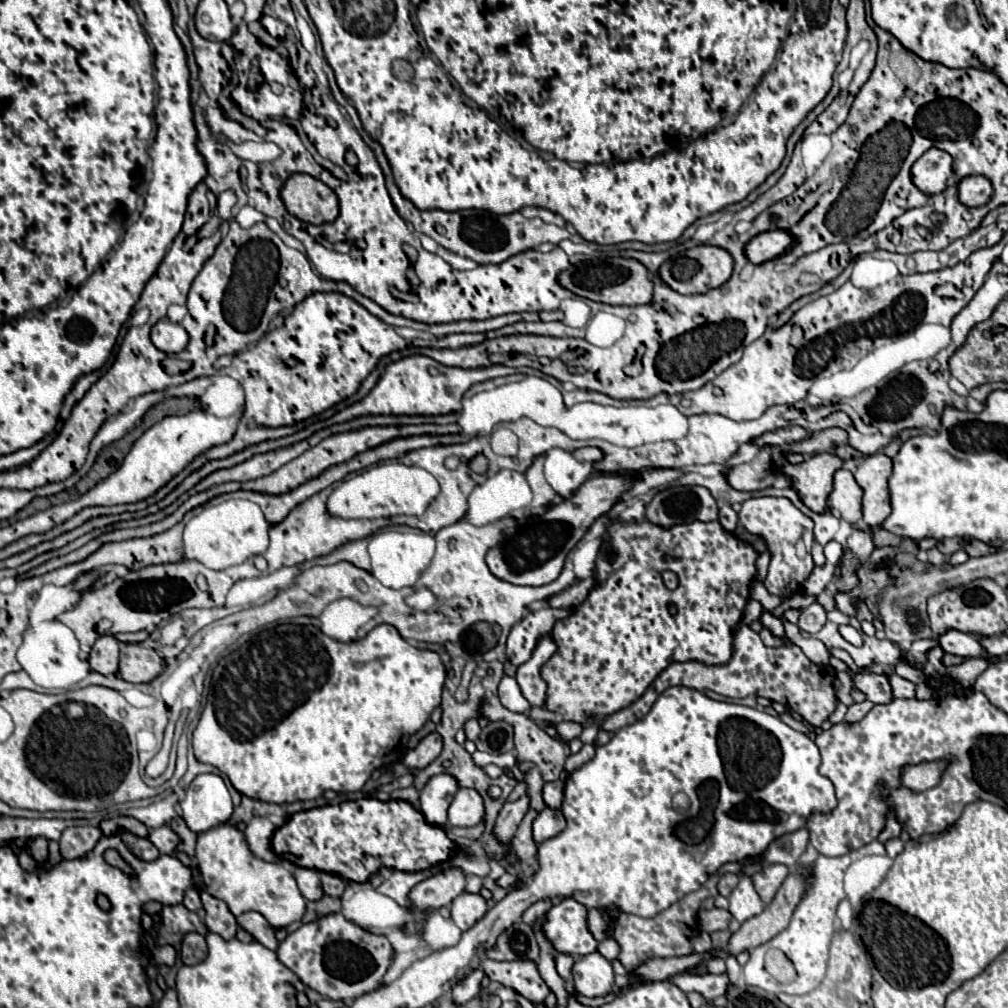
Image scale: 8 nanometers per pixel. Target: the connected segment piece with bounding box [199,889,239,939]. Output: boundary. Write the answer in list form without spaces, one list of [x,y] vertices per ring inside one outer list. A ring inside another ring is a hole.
[[[203,889],[199,893],[201,893],[203,907],[207,911],[207,917],[205,917],[207,929],[213,931],[213,933],[217,933],[217,935],[221,935],[223,939],[233,939],[235,933],[237,933],[237,929],[239,929],[233,913],[227,909],[227,905],[221,899],[211,897]]]

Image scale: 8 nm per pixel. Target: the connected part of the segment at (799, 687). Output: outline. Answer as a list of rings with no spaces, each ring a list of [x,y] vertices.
[[[739,623],[733,631],[733,655],[725,665],[705,665],[699,661],[685,661],[685,663],[671,663],[667,669],[663,669],[657,679],[649,685],[649,689],[633,701],[629,707],[611,713],[599,721],[599,727],[603,731],[619,731],[643,715],[649,713],[651,705],[657,701],[659,693],[663,693],[671,685],[685,685],[691,689],[711,689],[723,697],[749,697],[749,695],[761,695],[769,701],[777,701],[781,705],[787,705],[789,709],[797,711],[807,723],[821,727],[821,723],[833,713],[837,705],[837,695],[833,689],[833,677],[829,671],[821,669],[813,661],[805,657],[805,653],[797,645],[781,645],[781,647],[765,647],[763,641],[755,631],[751,631],[747,625]]]

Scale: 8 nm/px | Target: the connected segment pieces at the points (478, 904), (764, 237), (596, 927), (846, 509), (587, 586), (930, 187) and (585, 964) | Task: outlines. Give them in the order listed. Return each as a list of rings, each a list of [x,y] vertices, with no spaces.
[[[463,891],[459,897],[451,901],[451,919],[455,925],[463,931],[467,931],[471,925],[475,925],[485,913],[487,913],[487,901],[479,893],[467,893]]]
[[[773,229],[759,233],[753,237],[745,249],[751,263],[759,265],[765,261],[771,261],[775,257],[781,257],[785,251],[789,251],[795,245],[795,235],[785,229]]]
[[[589,909],[589,929],[591,929],[591,933],[593,933],[593,937],[595,937],[597,941],[603,941],[603,939],[607,937],[607,925],[605,925],[605,921],[603,921],[601,911]]]
[[[837,469],[833,491],[829,495],[829,507],[837,509],[841,519],[847,523],[857,523],[861,519],[861,497],[863,489],[859,489],[853,473],[847,469]]]
[[[595,577],[583,579],[583,581],[575,583],[575,585],[571,585],[569,589],[565,589],[563,593],[551,597],[549,603],[551,603],[551,607],[573,607],[573,605],[577,607],[587,599],[587,595],[589,595],[589,591],[593,587],[595,587]]]
[[[931,147],[913,165],[911,179],[925,195],[941,193],[947,187],[947,179],[953,175],[953,159],[949,153]]]
[[[593,951],[573,965],[573,983],[575,989],[585,997],[603,997],[607,995],[615,981],[613,981],[613,967],[599,951]]]

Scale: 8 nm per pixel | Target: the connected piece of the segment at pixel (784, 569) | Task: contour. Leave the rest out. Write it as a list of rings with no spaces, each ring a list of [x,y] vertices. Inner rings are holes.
[[[753,497],[753,499],[747,499],[743,505],[741,505],[741,511],[739,511],[739,521],[743,523],[743,527],[761,537],[771,553],[771,563],[769,563],[769,569],[767,569],[767,577],[763,581],[765,589],[771,593],[771,595],[777,595],[781,599],[789,599],[797,593],[801,593],[801,587],[803,587],[803,581],[807,581],[807,577],[811,575],[813,571],[813,559],[811,559],[811,545],[813,545],[813,521],[809,517],[805,517],[797,507],[791,505],[791,501],[787,501],[785,497]],[[797,541],[803,541],[805,543],[805,549],[807,549],[807,557],[805,559],[799,559],[797,553],[795,553],[795,545]]]

